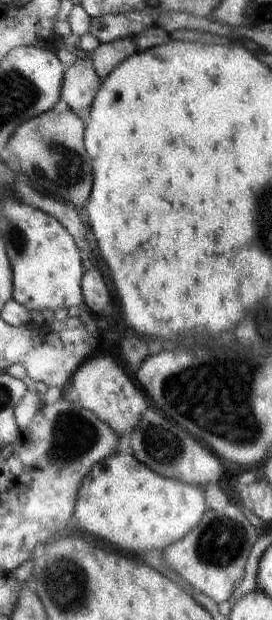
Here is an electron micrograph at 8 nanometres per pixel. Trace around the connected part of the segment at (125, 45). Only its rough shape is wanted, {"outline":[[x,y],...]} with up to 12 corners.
{"outline":[[135,39],[100,43],[91,61],[101,82],[136,52]]}

